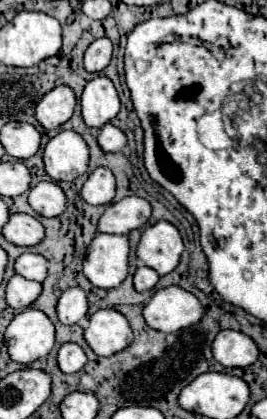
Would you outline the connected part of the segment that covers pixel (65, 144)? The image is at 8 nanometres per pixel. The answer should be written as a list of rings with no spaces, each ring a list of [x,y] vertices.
[[[59,131],[43,151],[45,173],[55,181],[73,181],[87,171],[89,149],[75,131]]]

